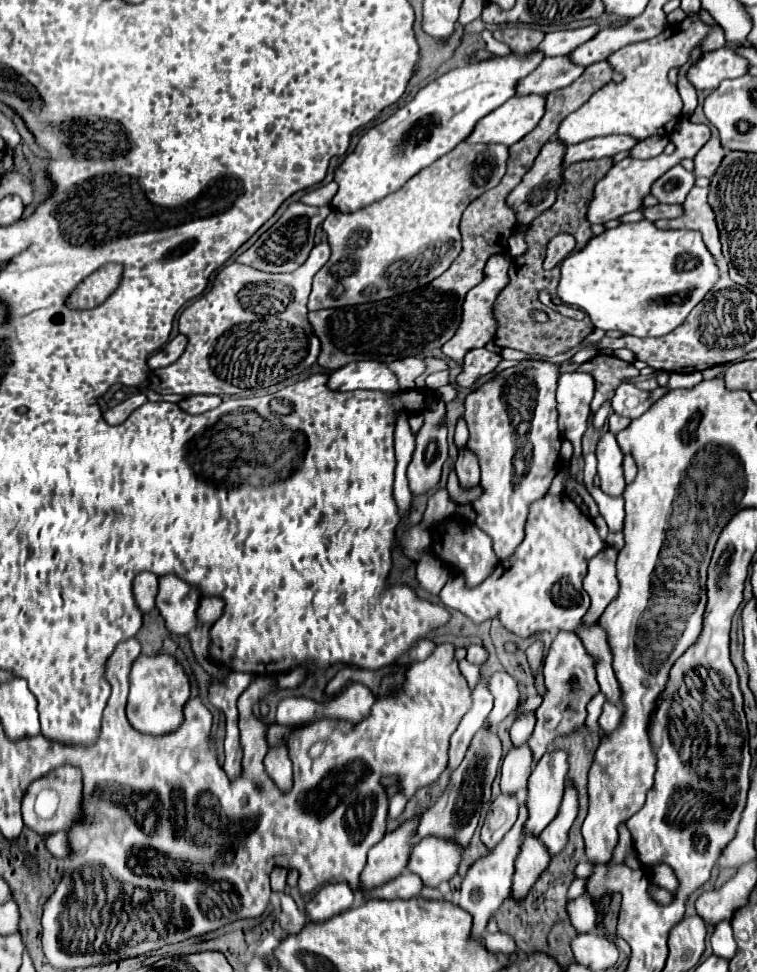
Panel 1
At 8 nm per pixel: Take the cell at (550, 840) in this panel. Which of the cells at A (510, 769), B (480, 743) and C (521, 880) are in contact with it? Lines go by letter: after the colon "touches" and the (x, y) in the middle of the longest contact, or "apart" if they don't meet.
A: apart
B: apart
C: touches (545, 845)

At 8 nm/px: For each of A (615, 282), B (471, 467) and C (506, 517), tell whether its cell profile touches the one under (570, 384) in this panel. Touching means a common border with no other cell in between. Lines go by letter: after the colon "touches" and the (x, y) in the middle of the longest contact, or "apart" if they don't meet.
A: apart
B: apart
C: touches (556, 408)

